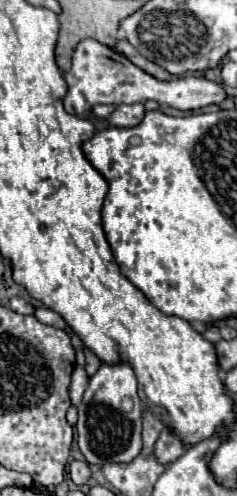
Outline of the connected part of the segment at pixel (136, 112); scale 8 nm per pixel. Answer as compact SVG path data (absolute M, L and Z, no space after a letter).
M120 104L116 112L108 118L110 126L116 128L132 128L138 126L144 118L144 104Z

